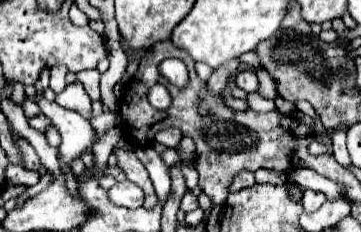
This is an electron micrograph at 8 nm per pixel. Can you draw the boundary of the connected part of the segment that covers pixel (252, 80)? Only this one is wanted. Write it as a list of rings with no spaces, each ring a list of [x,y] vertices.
[[[242,71],[242,73],[238,73],[236,85],[242,87],[246,93],[258,91],[258,77],[256,77],[256,71]]]

